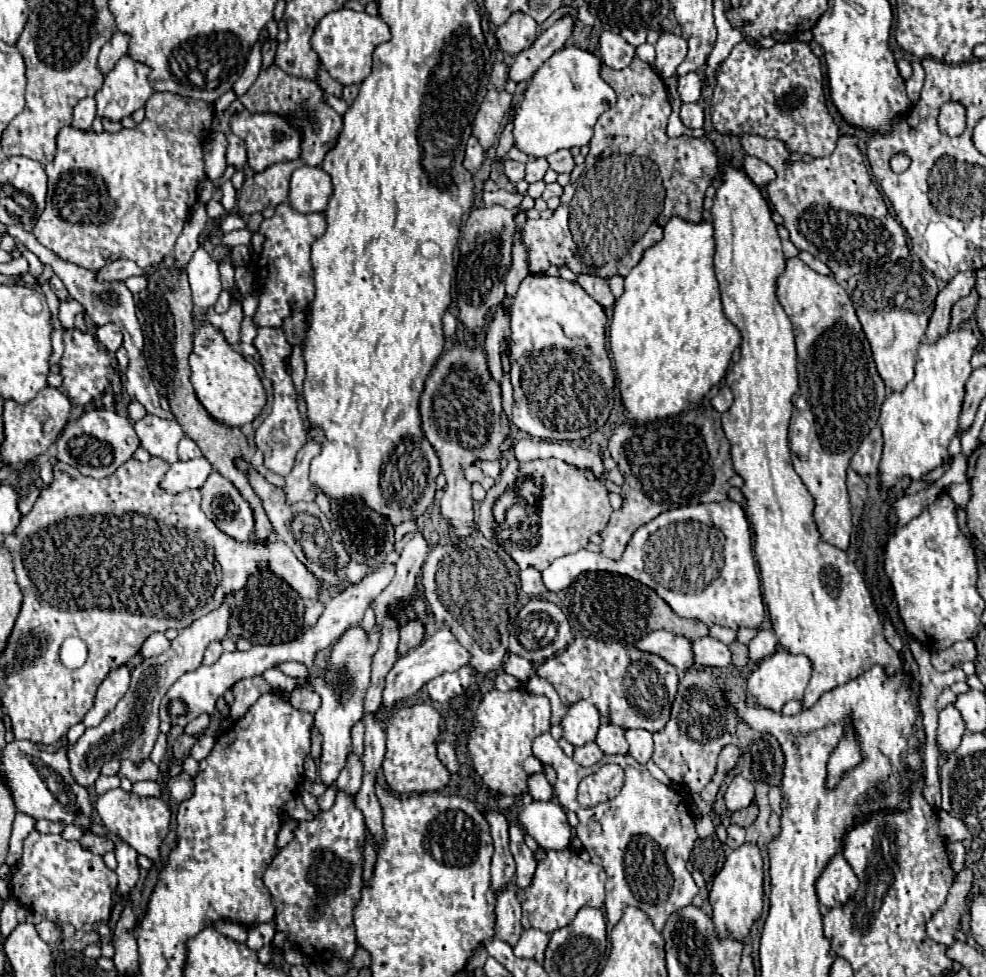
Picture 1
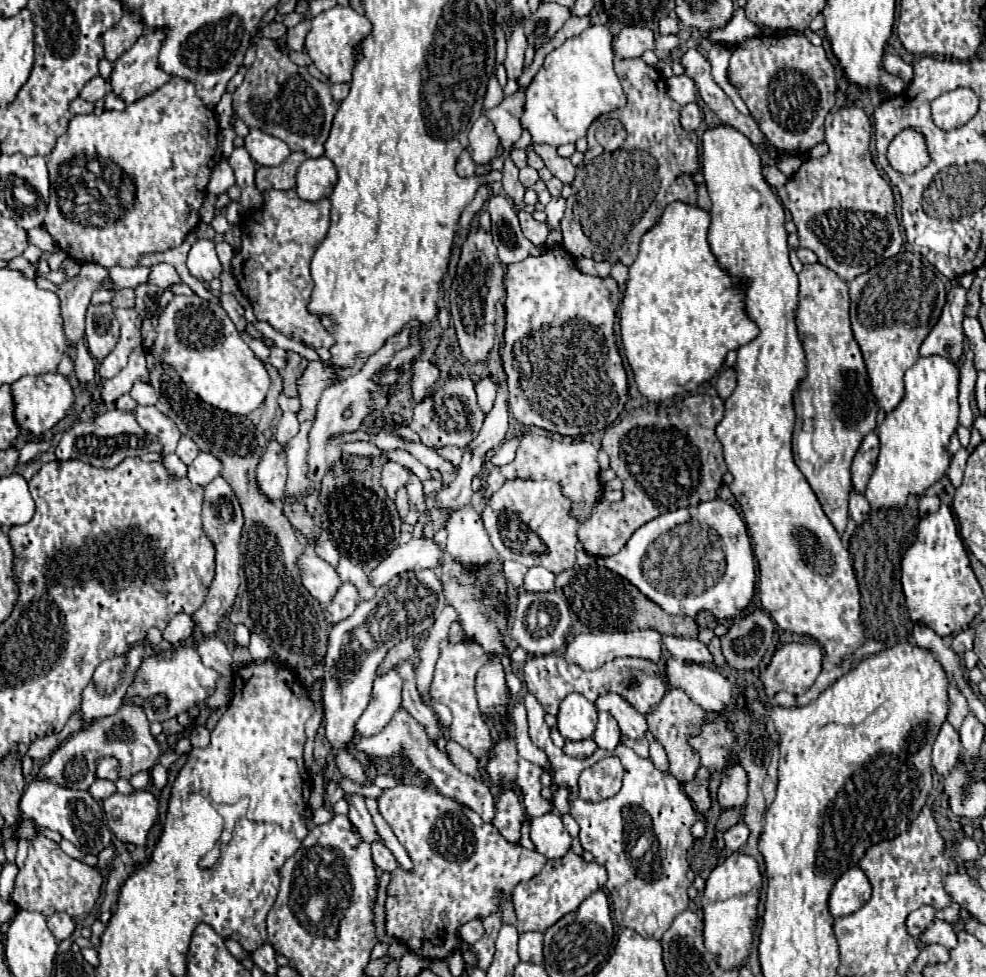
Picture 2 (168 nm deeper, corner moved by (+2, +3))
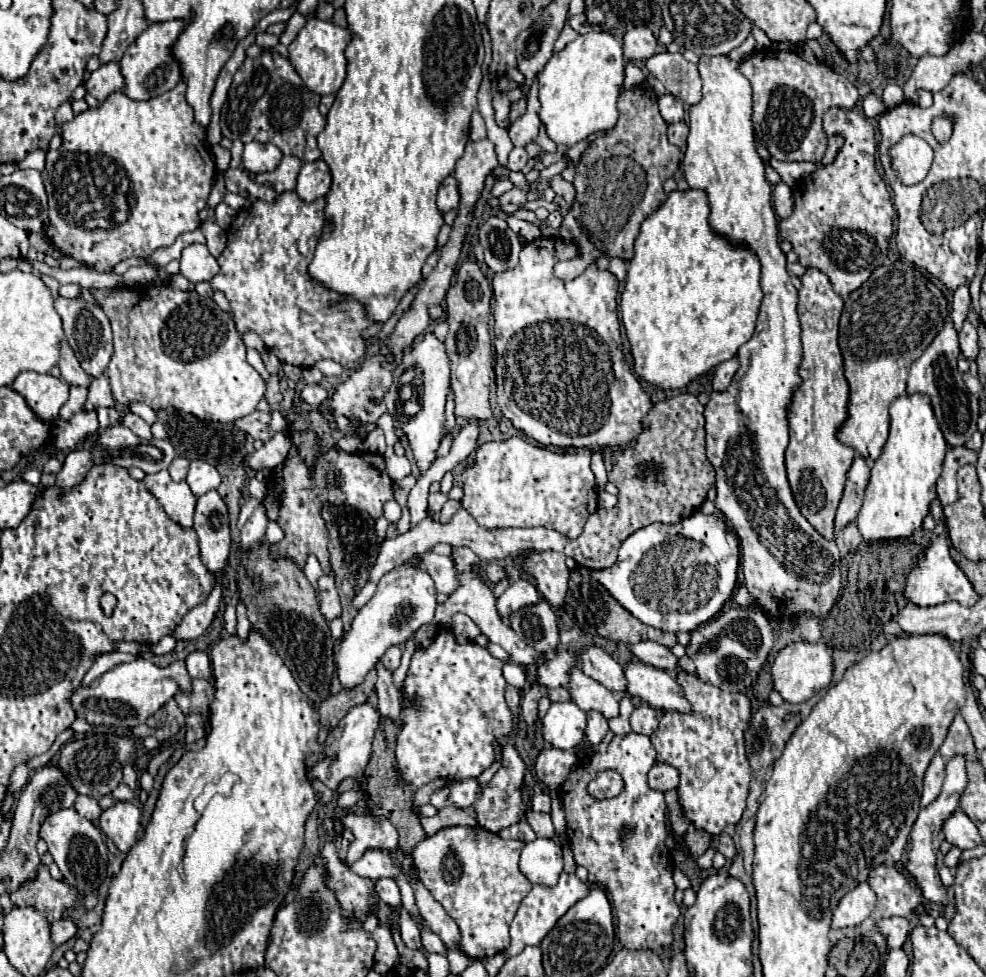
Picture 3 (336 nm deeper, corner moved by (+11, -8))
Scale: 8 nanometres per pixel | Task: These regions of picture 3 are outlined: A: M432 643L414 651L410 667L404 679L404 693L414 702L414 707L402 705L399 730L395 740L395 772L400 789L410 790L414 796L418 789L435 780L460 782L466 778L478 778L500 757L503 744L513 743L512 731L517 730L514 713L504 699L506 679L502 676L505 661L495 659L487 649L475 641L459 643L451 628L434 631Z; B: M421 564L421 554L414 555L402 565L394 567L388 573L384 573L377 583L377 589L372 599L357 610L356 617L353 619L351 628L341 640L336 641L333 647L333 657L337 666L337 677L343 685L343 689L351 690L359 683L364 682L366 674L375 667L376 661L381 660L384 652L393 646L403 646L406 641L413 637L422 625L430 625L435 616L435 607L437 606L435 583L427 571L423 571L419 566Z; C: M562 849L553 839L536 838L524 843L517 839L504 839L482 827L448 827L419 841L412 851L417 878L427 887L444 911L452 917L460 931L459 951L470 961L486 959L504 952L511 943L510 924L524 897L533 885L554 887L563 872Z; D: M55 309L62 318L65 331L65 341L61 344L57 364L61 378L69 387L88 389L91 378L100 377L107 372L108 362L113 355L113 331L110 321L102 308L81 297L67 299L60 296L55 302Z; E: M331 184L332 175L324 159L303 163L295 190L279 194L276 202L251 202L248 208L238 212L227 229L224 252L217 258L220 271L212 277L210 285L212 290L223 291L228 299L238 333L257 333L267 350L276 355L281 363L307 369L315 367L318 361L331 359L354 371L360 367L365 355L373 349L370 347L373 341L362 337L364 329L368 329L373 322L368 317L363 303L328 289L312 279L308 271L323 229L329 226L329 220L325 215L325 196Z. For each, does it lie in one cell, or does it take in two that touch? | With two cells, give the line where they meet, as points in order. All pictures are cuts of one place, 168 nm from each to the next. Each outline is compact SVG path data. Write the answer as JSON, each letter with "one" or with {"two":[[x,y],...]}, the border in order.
{"A":"one","B":"one","C":{"two":[[525,843],[519,854],[518,867],[532,883]]},"D":{"two":[[65,340],[81,368],[91,377]]},"E":{"two":[[295,190],[306,201],[314,200],[319,196],[324,197]]}}

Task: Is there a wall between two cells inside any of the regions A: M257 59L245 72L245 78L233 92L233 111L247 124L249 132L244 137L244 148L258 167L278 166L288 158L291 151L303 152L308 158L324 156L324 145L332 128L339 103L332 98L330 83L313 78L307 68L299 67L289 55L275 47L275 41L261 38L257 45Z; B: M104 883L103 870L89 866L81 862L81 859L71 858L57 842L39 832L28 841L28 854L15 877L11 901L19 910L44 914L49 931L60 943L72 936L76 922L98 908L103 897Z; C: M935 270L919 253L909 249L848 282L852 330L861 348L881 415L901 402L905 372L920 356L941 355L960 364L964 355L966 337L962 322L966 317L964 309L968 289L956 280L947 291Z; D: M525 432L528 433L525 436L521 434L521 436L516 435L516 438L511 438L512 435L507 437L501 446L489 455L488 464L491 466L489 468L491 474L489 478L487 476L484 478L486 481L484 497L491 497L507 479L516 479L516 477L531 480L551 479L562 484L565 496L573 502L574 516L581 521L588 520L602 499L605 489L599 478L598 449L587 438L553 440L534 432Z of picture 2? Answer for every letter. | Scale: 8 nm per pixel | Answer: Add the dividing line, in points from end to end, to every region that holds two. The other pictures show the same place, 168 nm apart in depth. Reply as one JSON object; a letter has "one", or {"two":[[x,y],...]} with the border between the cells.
{"A":{"two":[[249,129],[251,127],[258,127],[270,135],[275,135],[282,139],[292,150]]},"B":{"two":[[47,917],[55,912],[62,911],[75,922]]},"C":{"two":[[946,290],[945,301],[940,314],[920,344],[918,350],[920,355]]},"D":{"two":[[520,436],[512,460],[504,465],[491,467]]}}

